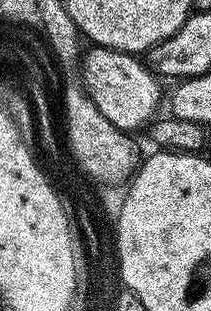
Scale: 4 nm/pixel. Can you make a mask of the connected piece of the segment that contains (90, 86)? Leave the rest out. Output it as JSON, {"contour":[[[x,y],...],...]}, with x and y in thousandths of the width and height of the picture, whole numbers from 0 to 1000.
{"contour":[[[431,148],[389,183],[384,280],[536,405],[616,428],[640,399],[711,395],[744,373],[735,344],[754,334],[754,270],[711,228],[730,232],[626,170]]]}

